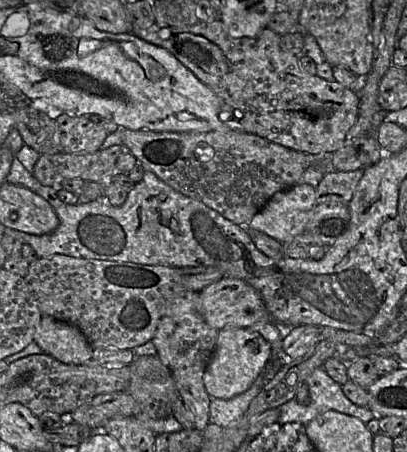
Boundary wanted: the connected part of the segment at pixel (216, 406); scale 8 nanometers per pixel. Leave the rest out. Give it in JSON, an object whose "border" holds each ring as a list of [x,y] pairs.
{"border":[[[264,368],[245,392],[230,399],[210,398],[209,424],[227,427],[242,418],[252,400],[260,393],[264,381]]]}

